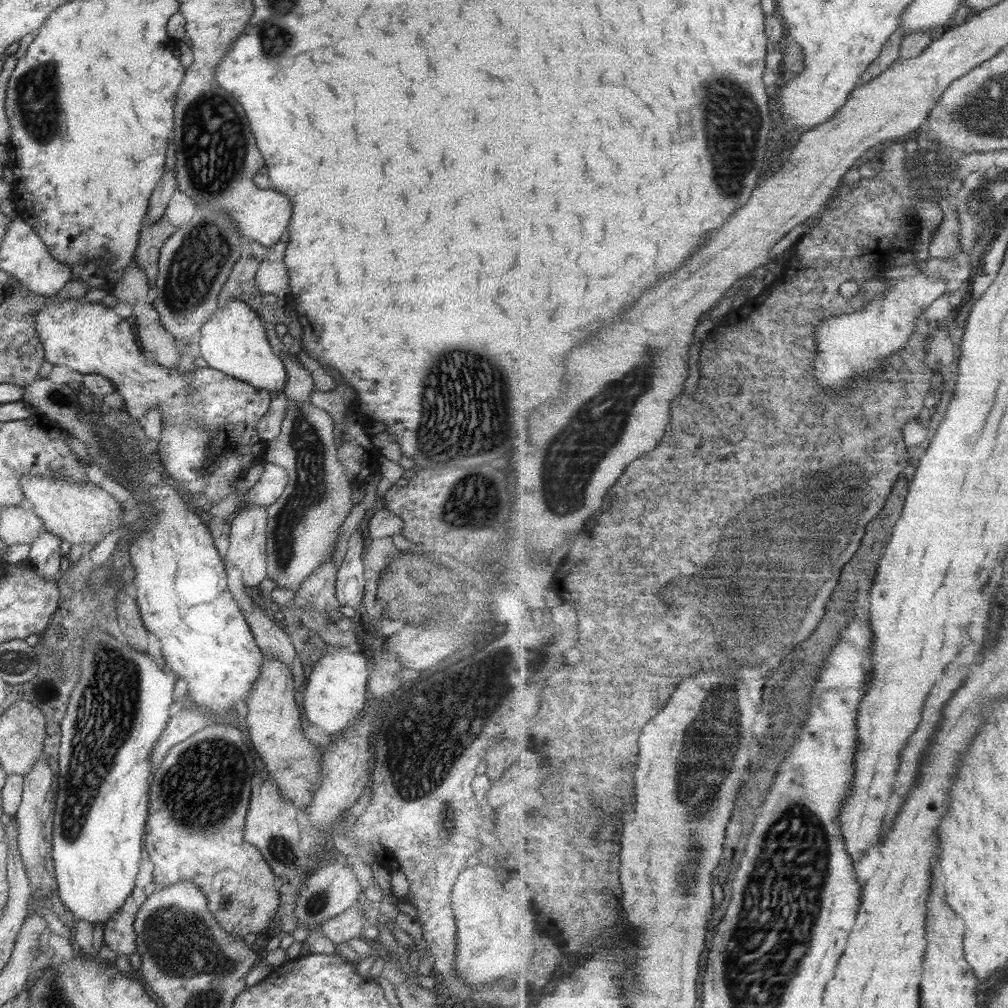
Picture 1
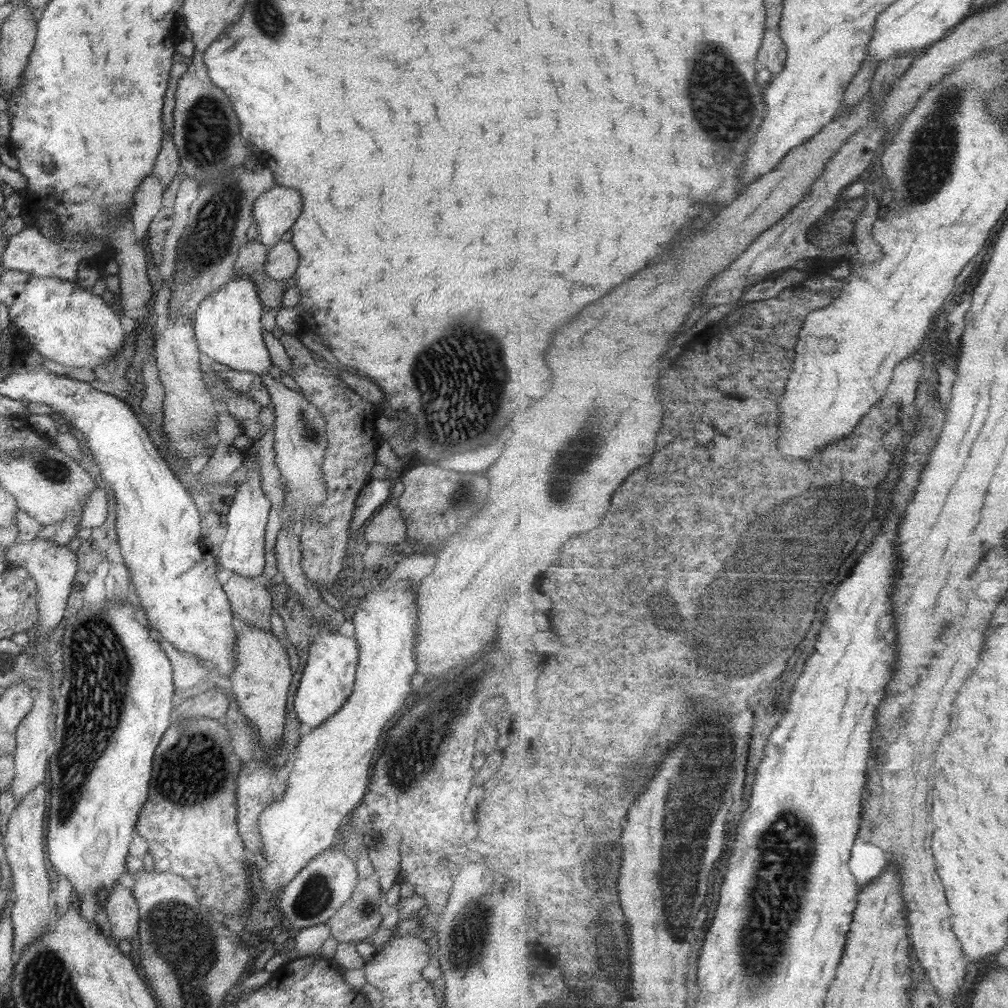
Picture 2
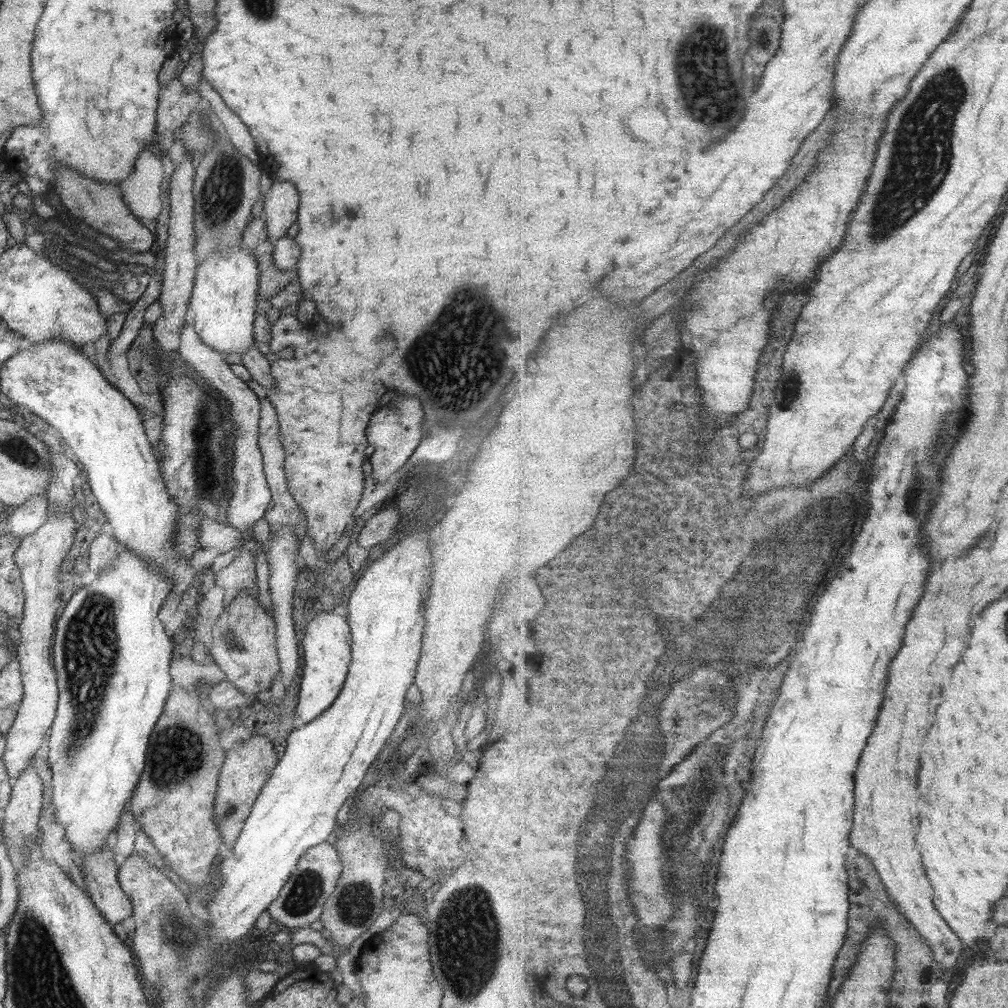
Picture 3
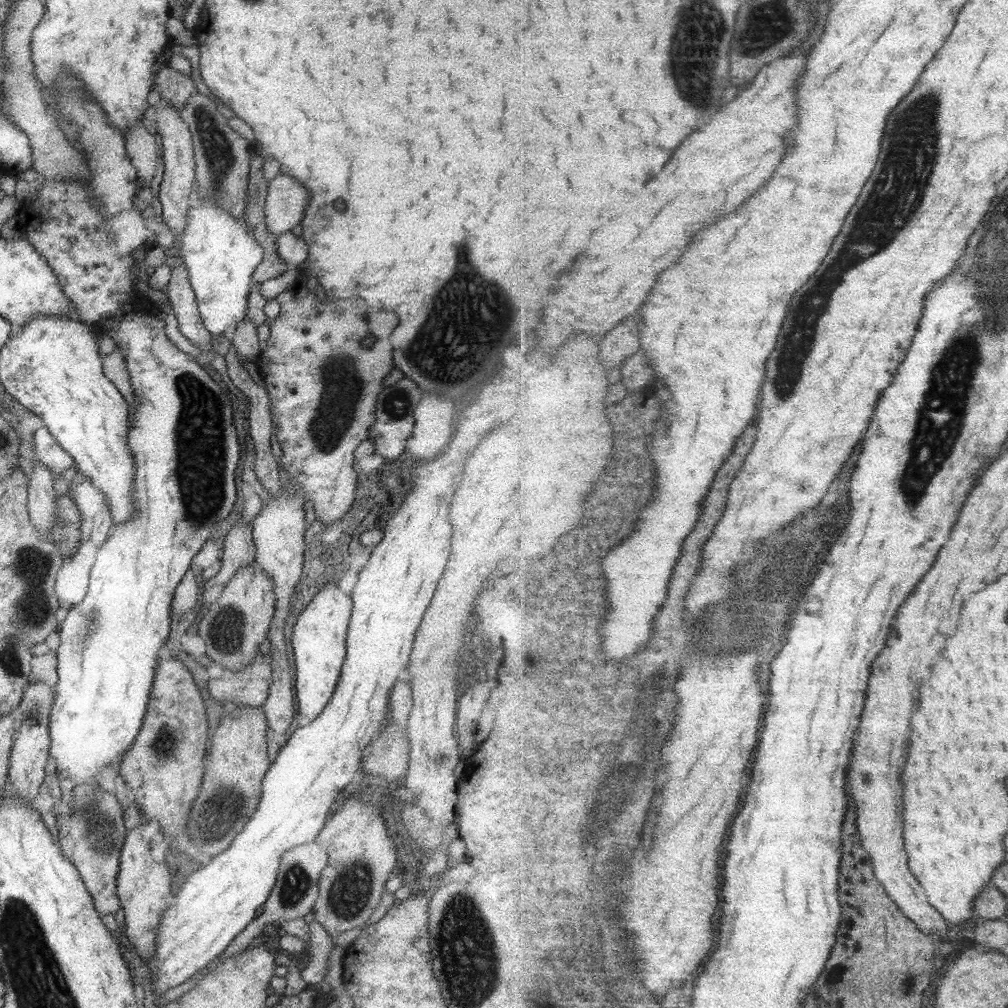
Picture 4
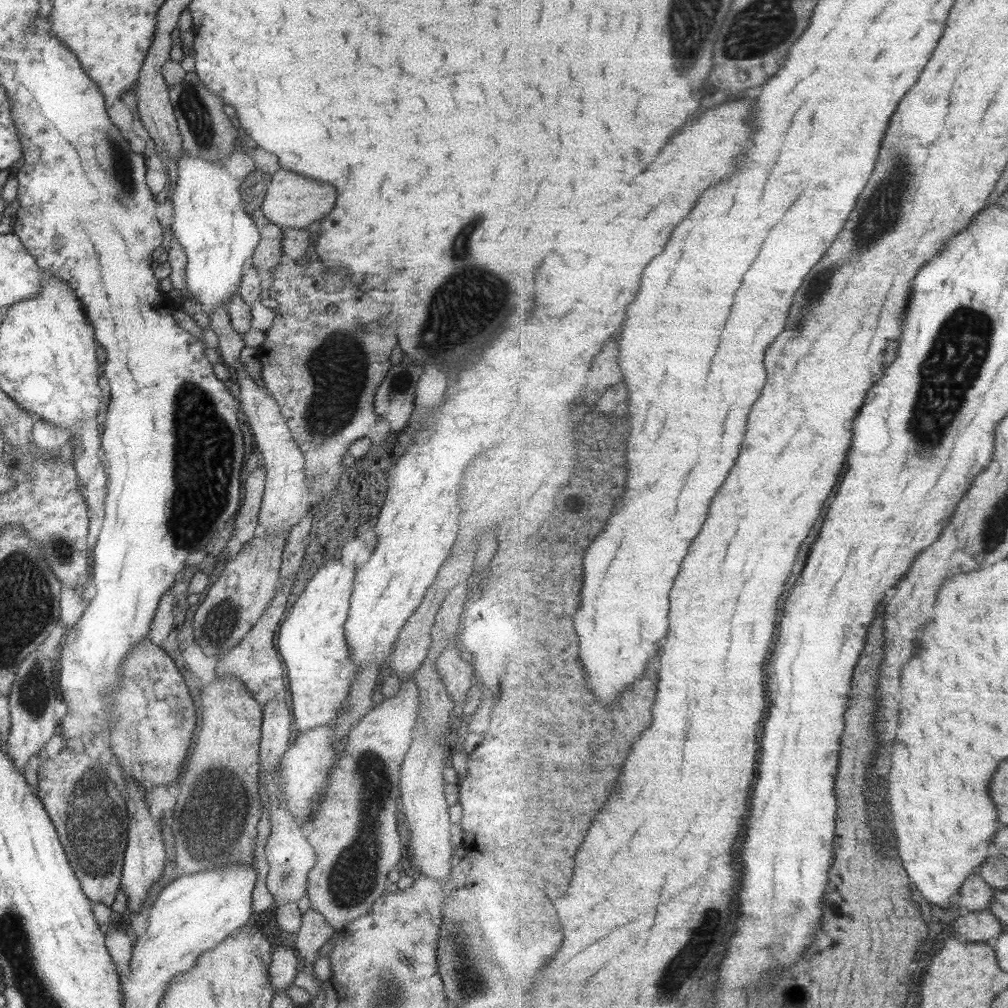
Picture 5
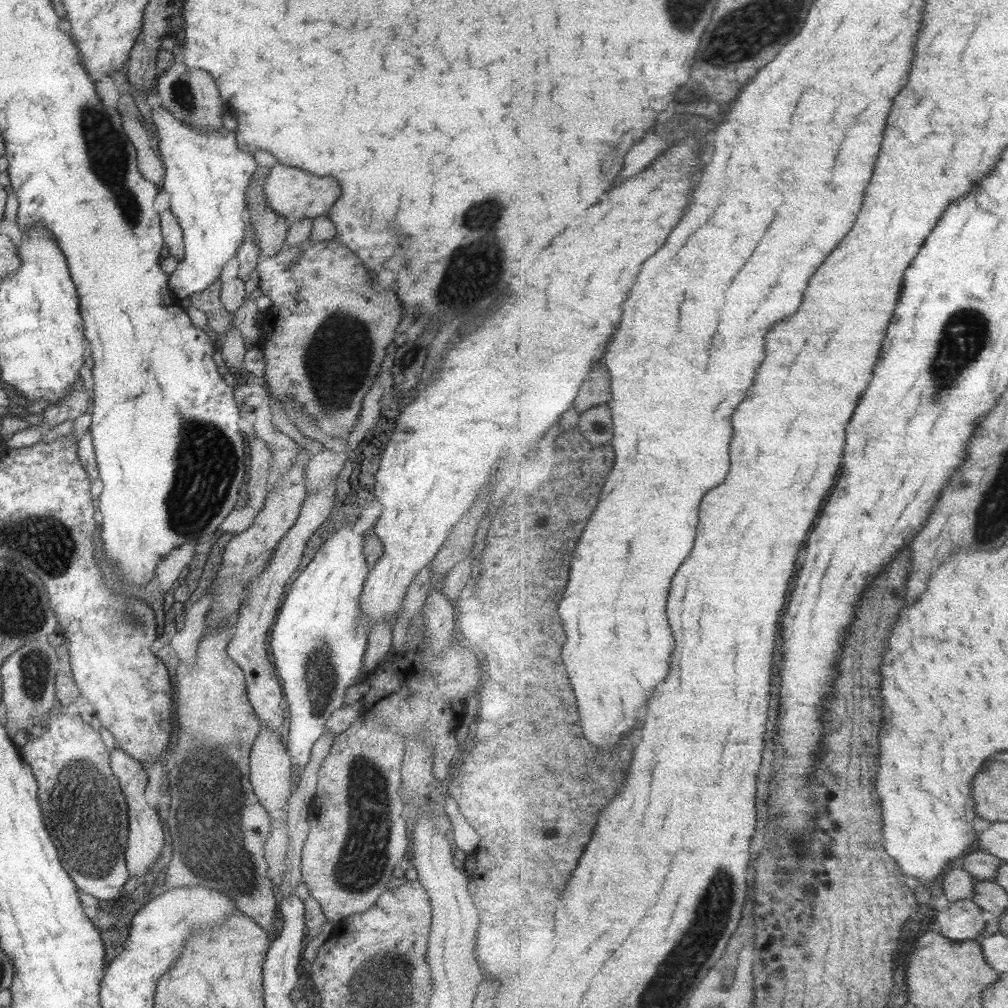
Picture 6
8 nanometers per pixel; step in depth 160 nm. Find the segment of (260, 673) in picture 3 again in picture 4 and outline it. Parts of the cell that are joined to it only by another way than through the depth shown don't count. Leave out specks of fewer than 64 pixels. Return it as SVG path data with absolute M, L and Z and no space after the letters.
M255 564L244 566L235 572L224 586L218 601L207 611L197 625L197 634L204 640L205 659L217 663L221 669L239 672L259 652L259 644L265 640L275 611L275 597L270 578Z

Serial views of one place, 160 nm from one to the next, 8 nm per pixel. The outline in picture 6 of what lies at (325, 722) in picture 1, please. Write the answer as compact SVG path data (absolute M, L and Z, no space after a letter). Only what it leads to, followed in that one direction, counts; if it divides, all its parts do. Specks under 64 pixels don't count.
M352 524L338 528L323 542L313 559L300 575L295 578L285 596L285 601L274 618L271 639L268 642L272 665L285 695L290 723L287 728L287 752L292 764L297 764L299 772L310 758L313 743L322 735L325 720L333 710L343 706L344 691L360 673L362 656L366 649L366 618L360 614L358 596L361 592L367 571L366 560L362 555L362 538L367 533L357 535L352 532Z

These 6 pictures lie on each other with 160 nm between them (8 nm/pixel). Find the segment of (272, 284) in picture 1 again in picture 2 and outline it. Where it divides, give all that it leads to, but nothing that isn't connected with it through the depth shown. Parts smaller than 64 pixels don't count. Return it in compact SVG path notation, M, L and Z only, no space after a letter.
M279 241L271 246L266 254L264 273L273 280L291 280L298 260L299 254L293 245L290 242Z

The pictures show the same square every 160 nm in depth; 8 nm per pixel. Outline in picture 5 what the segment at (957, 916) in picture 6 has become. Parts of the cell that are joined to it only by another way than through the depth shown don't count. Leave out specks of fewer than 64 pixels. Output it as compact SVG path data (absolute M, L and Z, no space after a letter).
M964 910L953 921L952 926L958 938L967 942L983 942L990 945L993 945L1004 932L1003 923L990 910L979 912Z

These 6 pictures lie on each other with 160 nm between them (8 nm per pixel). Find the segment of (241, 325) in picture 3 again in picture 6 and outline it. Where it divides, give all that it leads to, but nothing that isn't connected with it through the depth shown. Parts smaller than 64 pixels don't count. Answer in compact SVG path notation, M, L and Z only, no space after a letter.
M152 106L151 126L158 134L154 141L156 153L164 166L162 190L169 194L169 211L178 221L184 244L184 257L179 261L175 270L168 275L168 287L177 299L201 292L213 284L216 276L225 263L233 258L246 236L246 188L251 175L255 172L256 163L253 155L239 150L234 131L219 129L217 131L193 131L173 118L162 106Z

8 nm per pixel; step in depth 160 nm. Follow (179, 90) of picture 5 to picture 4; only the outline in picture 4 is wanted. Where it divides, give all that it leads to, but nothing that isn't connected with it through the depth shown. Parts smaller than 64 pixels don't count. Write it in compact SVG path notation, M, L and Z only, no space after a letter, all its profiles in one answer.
M197 91L184 102L178 116L192 138L195 159L193 197L213 202L233 218L241 219L247 204L248 142L227 126L227 119L217 111L216 103Z

